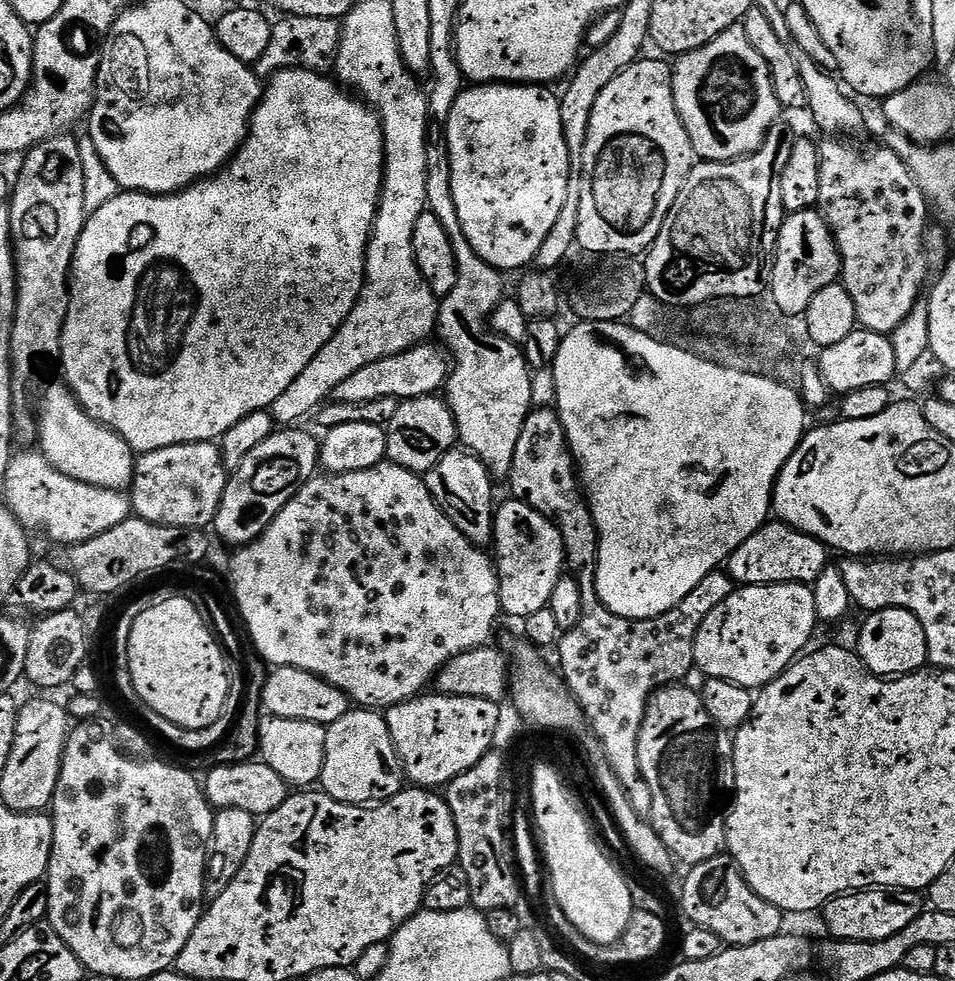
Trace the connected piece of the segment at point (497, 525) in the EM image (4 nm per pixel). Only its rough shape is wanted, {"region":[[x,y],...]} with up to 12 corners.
{"region":[[529,504],[495,509],[503,615],[549,607],[565,575],[559,528]]}

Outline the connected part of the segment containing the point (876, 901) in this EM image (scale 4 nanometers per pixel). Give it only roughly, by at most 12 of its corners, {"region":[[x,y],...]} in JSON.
{"region":[[870,888],[822,909],[837,941],[881,940],[926,911],[920,892]]}

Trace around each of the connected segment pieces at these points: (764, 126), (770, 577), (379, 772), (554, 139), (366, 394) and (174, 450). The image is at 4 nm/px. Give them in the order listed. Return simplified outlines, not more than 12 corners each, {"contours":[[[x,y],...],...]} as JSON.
{"contours":[[[743,26],[679,57],[676,109],[704,162],[757,152],[781,119]],[[783,522],[726,561],[737,585],[806,584],[829,549]],[[376,710],[327,725],[319,783],[372,806],[405,787],[404,765]],[[465,87],[458,222],[501,273],[535,261],[570,178],[557,93]],[[415,344],[350,374],[338,404],[399,402],[448,382],[443,347]],[[190,442],[137,459],[141,520],[207,529],[229,475],[219,447]]]}

